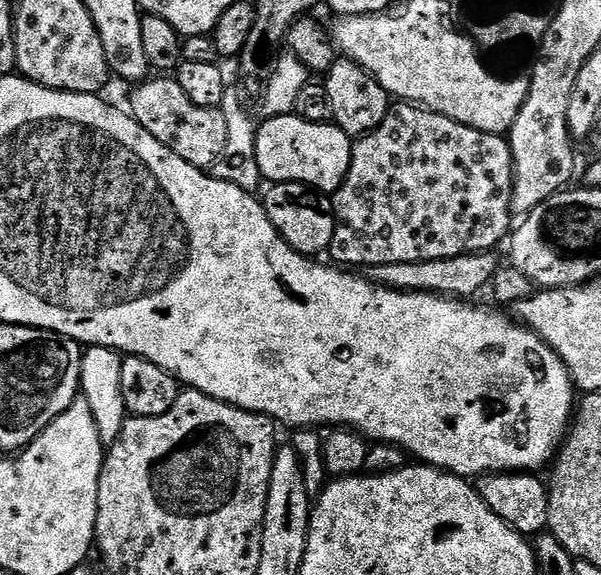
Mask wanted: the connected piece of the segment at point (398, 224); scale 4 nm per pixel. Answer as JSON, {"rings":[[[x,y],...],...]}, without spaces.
{"rings":[[[397,103],[390,108],[388,115],[383,119],[383,123],[379,123],[379,127],[372,129],[366,137],[358,137],[354,140],[353,154],[351,155],[351,167],[347,171],[345,182],[343,182],[343,184],[337,189],[336,193],[332,194],[331,200],[333,203],[333,215],[337,219],[337,226],[333,232],[333,238],[329,244],[327,253],[328,256],[333,256],[334,259],[332,258],[332,260],[341,267],[357,267],[353,265],[368,267],[371,265],[382,265],[383,263],[419,263],[420,261],[430,261],[431,259],[451,259],[452,257],[458,257],[459,255],[467,255],[468,253],[484,253],[486,251],[493,251],[498,248],[496,245],[499,244],[501,240],[504,242],[506,238],[510,236],[511,226],[515,221],[515,214],[513,211],[513,156],[511,155],[511,147],[509,146],[508,140],[506,140],[502,134],[475,131],[475,127],[467,127],[463,123],[455,123],[455,119],[447,119],[447,115],[432,113],[430,109],[426,109],[423,105]]]}

